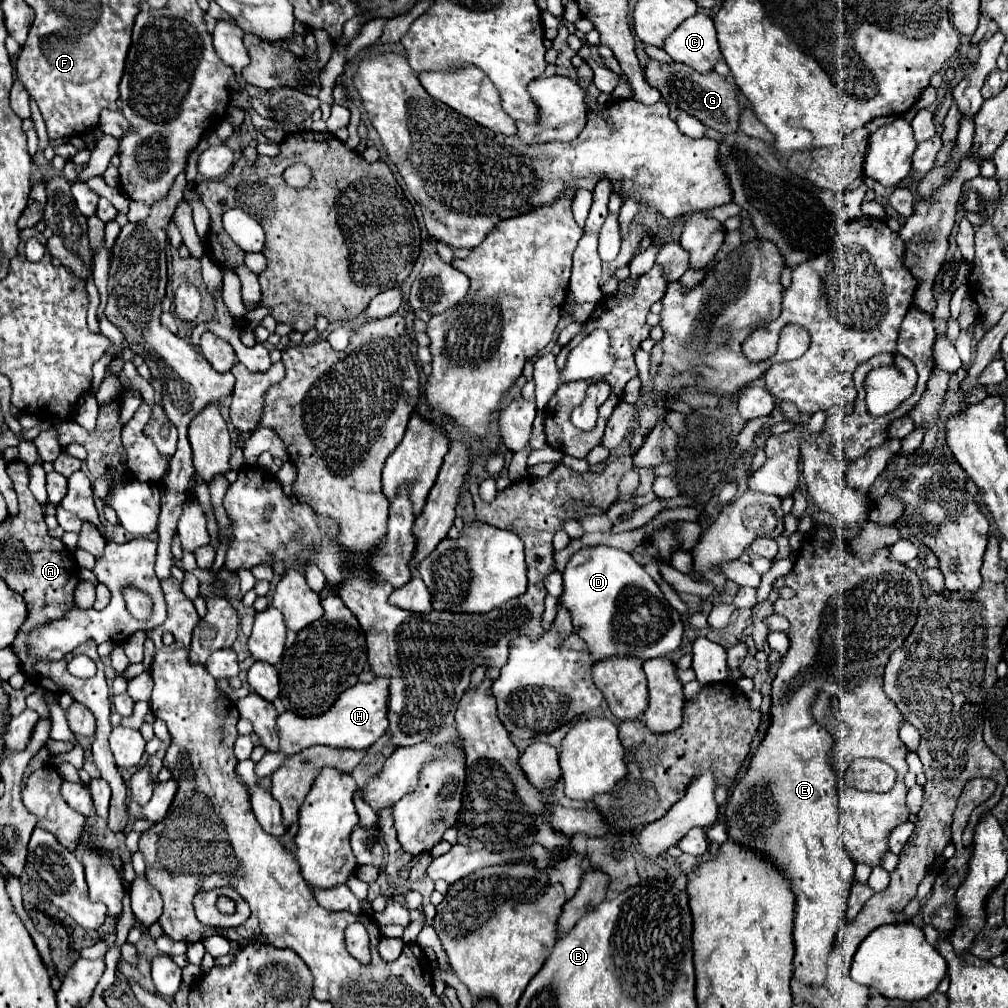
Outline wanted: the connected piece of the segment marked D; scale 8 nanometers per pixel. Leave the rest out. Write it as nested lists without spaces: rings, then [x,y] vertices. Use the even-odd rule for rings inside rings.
[[[596,545],[580,549],[568,561],[560,603],[570,611],[574,633],[588,645],[592,663],[610,657],[654,659],[674,651],[684,633],[682,617],[664,599],[660,587],[626,551]]]

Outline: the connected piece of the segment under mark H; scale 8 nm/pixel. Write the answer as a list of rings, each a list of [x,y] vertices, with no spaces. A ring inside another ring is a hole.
[[[376,677],[372,683],[358,681],[348,687],[338,701],[318,717],[298,717],[292,711],[286,711],[278,717],[276,729],[280,735],[280,745],[286,755],[300,753],[312,745],[330,745],[330,747],[348,747],[348,749],[368,749],[374,745],[388,729],[388,685],[386,677]]]

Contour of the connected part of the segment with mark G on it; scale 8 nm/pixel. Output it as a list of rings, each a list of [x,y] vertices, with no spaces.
[[[650,61],[648,67],[644,69],[646,81],[654,85],[662,93],[662,101],[666,101],[672,109],[684,109],[686,113],[698,117],[704,127],[716,129],[718,133],[736,133],[740,131],[740,113],[742,105],[738,103],[738,93],[740,89],[730,83],[726,77],[718,73],[702,75],[688,65],[682,63],[660,63],[660,61]]]

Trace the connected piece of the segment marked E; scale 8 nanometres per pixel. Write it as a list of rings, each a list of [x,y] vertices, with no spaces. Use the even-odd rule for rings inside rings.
[[[819,527],[818,531],[816,528],[804,539],[794,569],[786,575],[784,583],[794,589],[796,595],[774,603],[774,611],[790,621],[790,649],[782,657],[772,683],[772,725],[752,757],[748,771],[734,787],[724,817],[730,839],[770,857],[790,875],[796,895],[794,977],[806,987],[820,987],[826,981],[826,961],[836,943],[838,927],[844,924],[846,903],[854,883],[854,861],[846,853],[840,837],[838,775],[834,775],[830,765],[834,739],[814,721],[810,705],[824,681],[834,681],[842,689],[854,689],[868,669],[886,665],[890,653],[902,647],[908,637],[924,597],[918,575],[902,563],[890,561],[888,549],[880,549],[870,561],[862,563],[848,551],[847,542],[838,539],[828,527]]]

